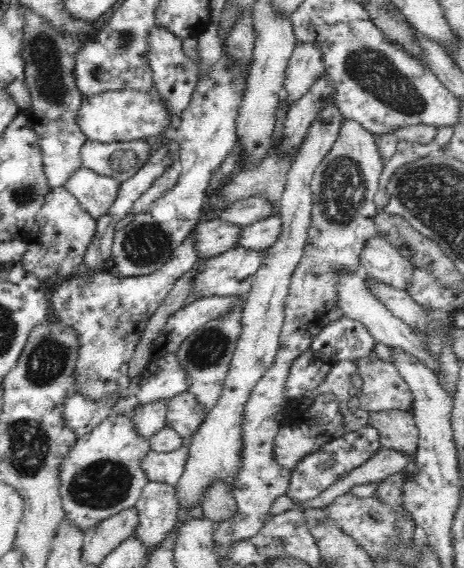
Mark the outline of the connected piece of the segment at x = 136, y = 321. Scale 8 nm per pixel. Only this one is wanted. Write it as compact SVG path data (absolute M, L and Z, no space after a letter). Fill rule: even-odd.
M192 230L172 253L169 261L149 275L123 278L113 276L106 270L88 273L83 266L81 272L53 287L48 299L49 315L56 316L63 325L72 327L77 332L77 341L80 343L72 373L77 394L91 401L99 401L128 389L128 363L145 326L177 280L191 271L199 259Z

